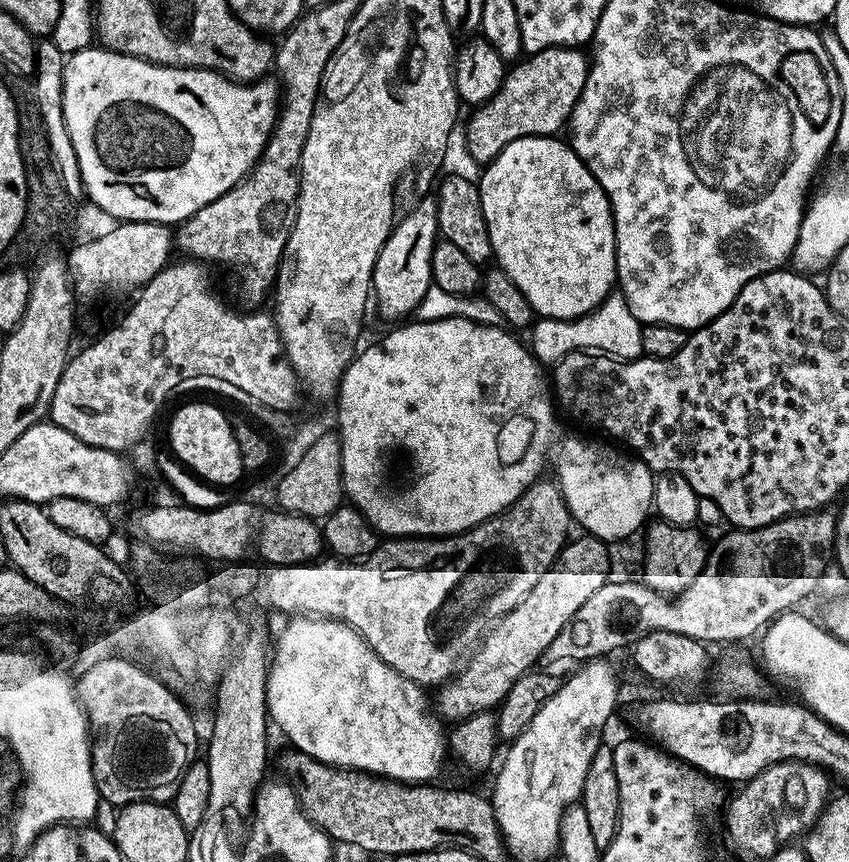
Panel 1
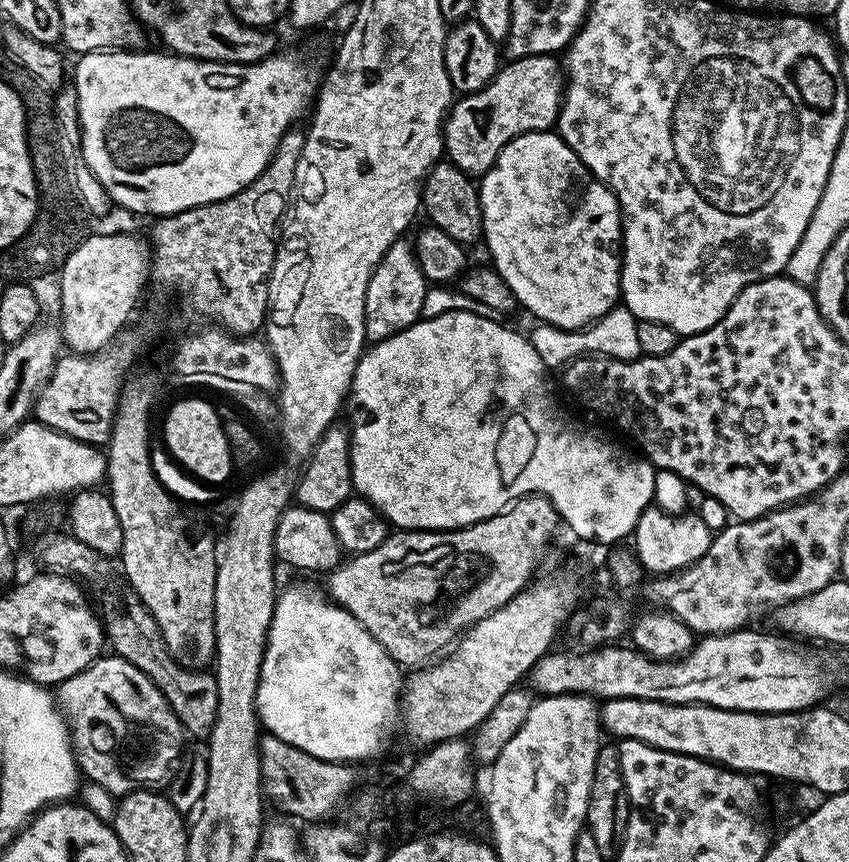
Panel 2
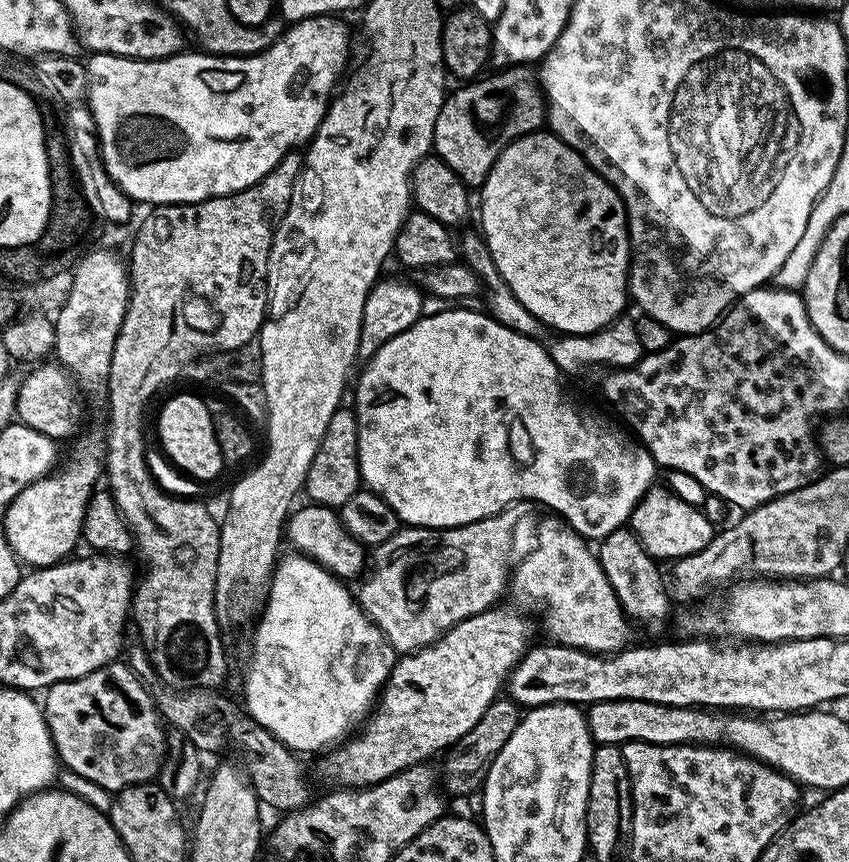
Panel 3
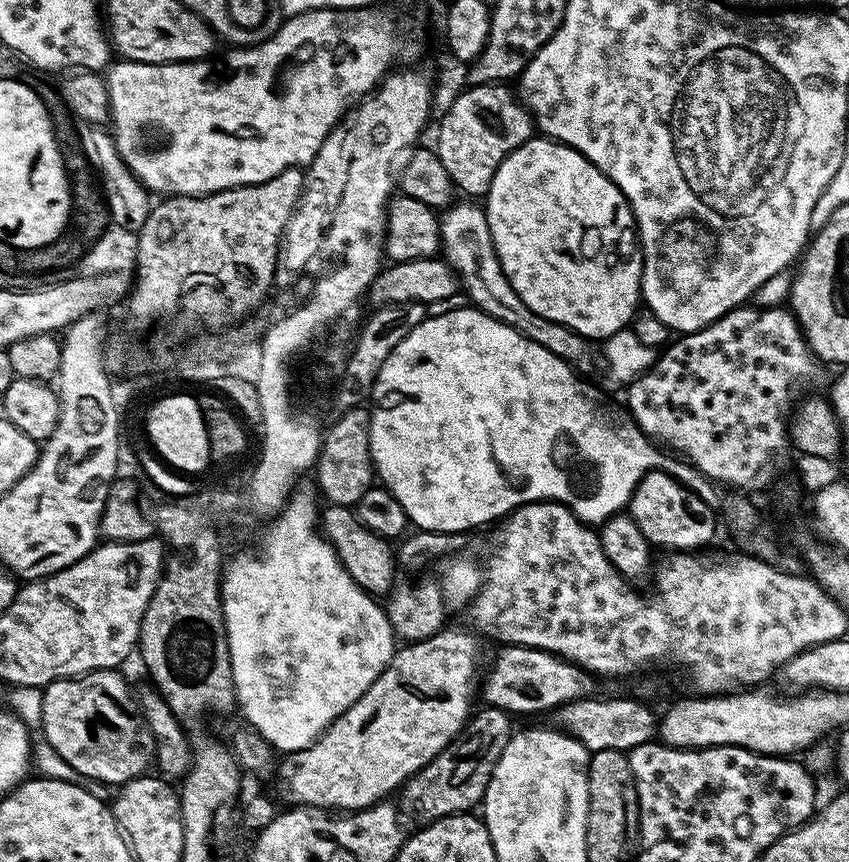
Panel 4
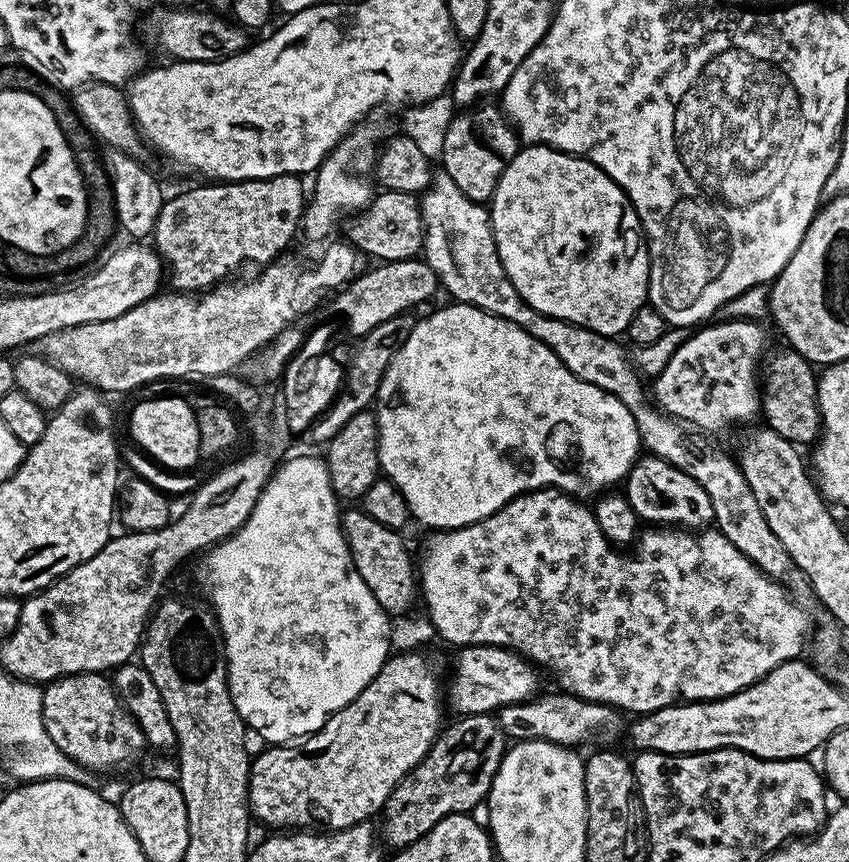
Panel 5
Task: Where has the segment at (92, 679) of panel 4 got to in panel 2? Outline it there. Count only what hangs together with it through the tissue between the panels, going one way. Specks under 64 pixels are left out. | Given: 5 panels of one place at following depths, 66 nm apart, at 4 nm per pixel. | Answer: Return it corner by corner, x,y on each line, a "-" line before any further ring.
104,654
88,668
62,681
58,691
58,707
64,713
70,729
77,769
83,775
85,772
91,783
102,786
102,790
119,798
130,792
155,789
169,779
173,771
172,763
181,759
180,747
186,741
186,733
158,686
154,686
154,682
150,682
150,678
146,678
138,666
115,654

